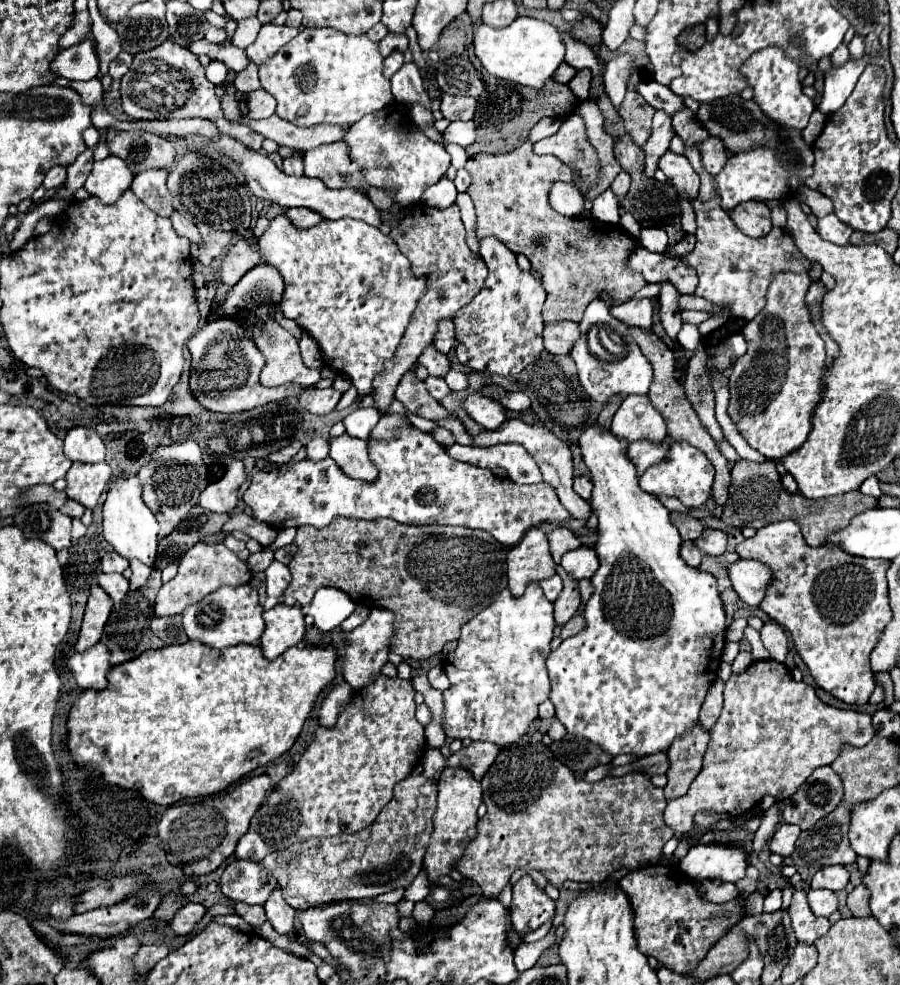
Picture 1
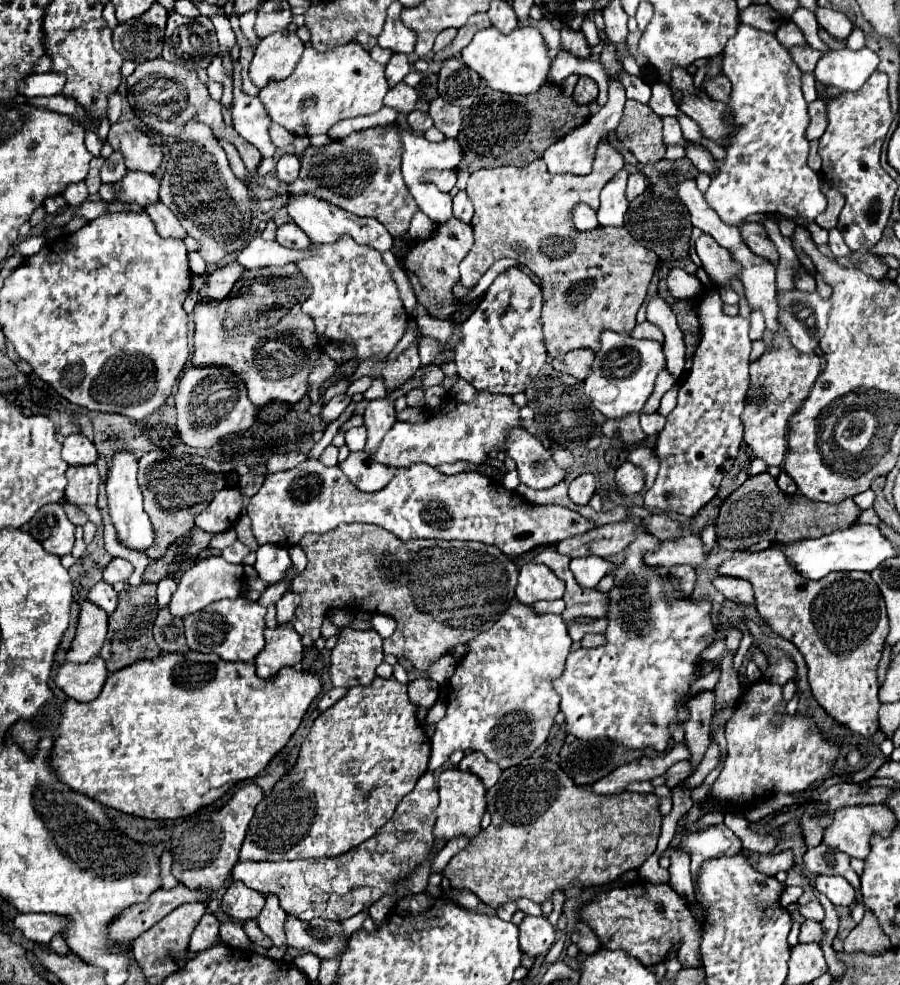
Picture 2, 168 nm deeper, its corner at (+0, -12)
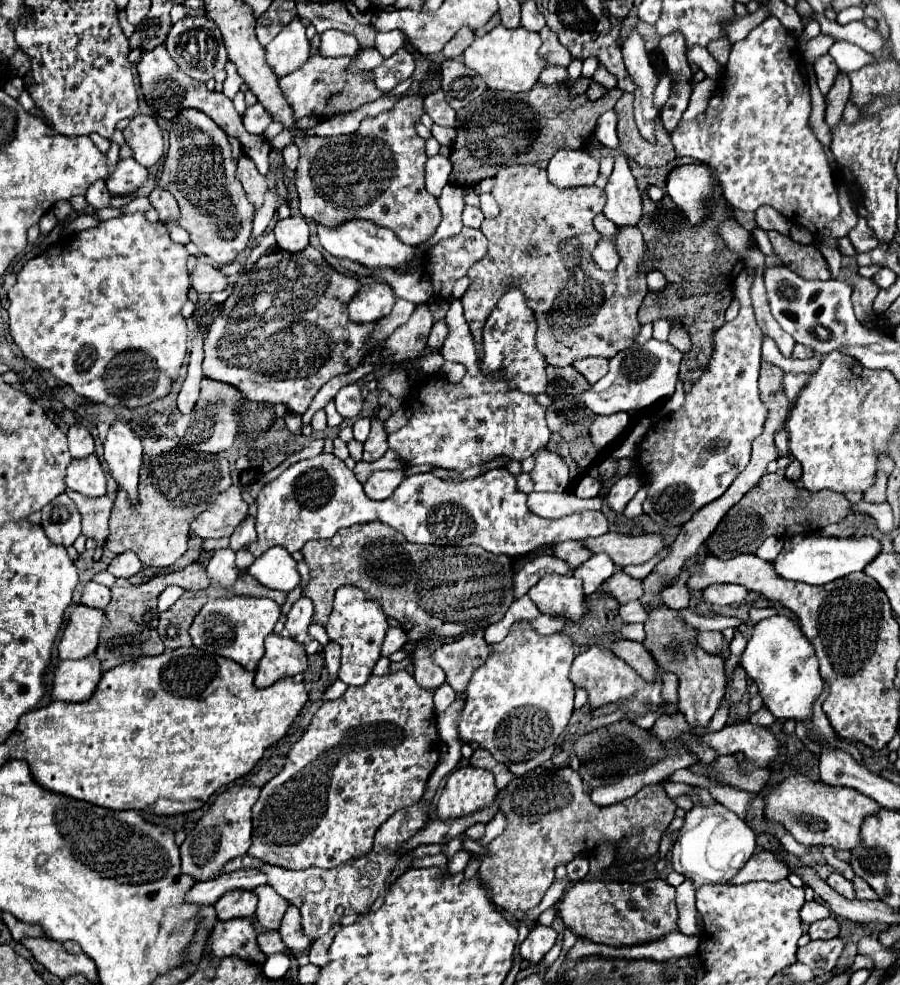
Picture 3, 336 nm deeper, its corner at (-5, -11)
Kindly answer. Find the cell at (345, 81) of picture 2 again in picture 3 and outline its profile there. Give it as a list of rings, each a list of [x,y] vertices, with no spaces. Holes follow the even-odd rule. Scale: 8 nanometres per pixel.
[[[311,55],[307,59],[307,63],[299,69],[299,71],[293,71],[291,75],[287,77],[281,77],[279,79],[279,87],[283,91],[283,97],[287,99],[289,107],[293,109],[293,117],[295,119],[301,119],[301,117],[317,117],[319,121],[327,121],[331,117],[343,117],[355,109],[359,109],[361,105],[365,103],[371,103],[379,97],[383,97],[383,91],[379,91],[373,83],[373,73],[371,71],[351,71],[349,67],[357,61],[357,57],[321,57],[321,55]]]

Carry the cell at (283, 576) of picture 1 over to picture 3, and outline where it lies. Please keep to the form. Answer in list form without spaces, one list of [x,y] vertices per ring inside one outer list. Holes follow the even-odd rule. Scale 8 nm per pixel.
[[[301,597],[299,601],[293,603],[291,611],[287,613],[285,629],[291,633],[291,637],[297,637],[301,631],[307,631],[313,615],[313,603],[307,597]]]

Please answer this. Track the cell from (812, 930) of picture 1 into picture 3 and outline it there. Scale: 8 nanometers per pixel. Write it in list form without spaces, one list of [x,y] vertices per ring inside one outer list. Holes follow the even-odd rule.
[[[833,915],[823,919],[823,921],[815,921],[809,927],[809,937],[811,939],[833,939],[833,937],[837,937],[837,933],[839,933],[839,925],[837,925]]]

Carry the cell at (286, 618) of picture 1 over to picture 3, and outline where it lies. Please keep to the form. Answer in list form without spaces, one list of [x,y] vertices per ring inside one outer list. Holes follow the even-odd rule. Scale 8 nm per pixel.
[[[277,633],[267,635],[265,655],[255,671],[255,685],[269,687],[281,677],[293,677],[307,669],[307,653],[301,643]]]

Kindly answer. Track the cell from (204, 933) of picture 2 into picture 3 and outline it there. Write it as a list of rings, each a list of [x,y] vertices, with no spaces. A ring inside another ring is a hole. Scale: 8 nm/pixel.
[[[229,919],[229,921],[217,921],[211,935],[209,935],[209,941],[207,941],[207,947],[209,951],[215,955],[215,957],[227,957],[227,955],[239,955],[247,961],[257,961],[257,963],[263,963],[265,961],[265,955],[259,951],[257,947],[257,941],[255,941],[257,933],[251,925],[251,919]]]

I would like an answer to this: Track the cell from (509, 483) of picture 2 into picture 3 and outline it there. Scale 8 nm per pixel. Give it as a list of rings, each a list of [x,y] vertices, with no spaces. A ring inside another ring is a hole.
[[[459,301],[451,303],[447,327],[449,337],[441,347],[443,359],[463,363],[467,375],[461,383],[449,383],[443,377],[429,377],[425,383],[413,386],[404,403],[410,409],[415,403],[413,415],[403,429],[389,435],[389,449],[393,449],[407,467],[433,465],[465,471],[473,465],[487,463],[497,455],[523,461],[539,447],[545,447],[551,435],[545,423],[545,407],[537,405],[533,395],[509,389],[507,383],[499,383],[499,379],[485,379],[479,371],[475,339]]]

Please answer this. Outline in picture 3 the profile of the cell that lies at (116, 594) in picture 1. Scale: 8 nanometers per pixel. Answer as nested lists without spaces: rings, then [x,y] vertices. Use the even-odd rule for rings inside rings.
[[[89,581],[83,589],[83,605],[95,607],[95,609],[105,609],[111,603],[111,589],[105,585],[99,585],[95,581]]]

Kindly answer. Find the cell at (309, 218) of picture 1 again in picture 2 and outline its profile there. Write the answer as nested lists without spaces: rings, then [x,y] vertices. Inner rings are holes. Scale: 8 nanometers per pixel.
[[[288,222],[288,224],[284,224],[284,226],[278,228],[276,242],[280,246],[292,248],[292,250],[302,250],[302,248],[310,246],[310,238],[294,222]]]

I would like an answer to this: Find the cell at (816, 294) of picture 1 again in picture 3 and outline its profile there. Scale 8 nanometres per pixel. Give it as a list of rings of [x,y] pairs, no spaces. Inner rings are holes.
[[[767,231],[769,241],[773,245],[773,253],[783,261],[783,265],[791,271],[795,271],[797,275],[801,275],[803,279],[829,279],[829,267],[821,255],[821,251],[815,245],[799,245],[795,243],[791,237],[787,235],[779,235],[777,231]]]

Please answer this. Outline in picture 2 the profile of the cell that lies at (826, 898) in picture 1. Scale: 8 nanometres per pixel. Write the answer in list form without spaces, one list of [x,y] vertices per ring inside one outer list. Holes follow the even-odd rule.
[[[808,902],[808,904],[790,904],[788,906],[790,912],[798,912],[808,920],[816,920],[822,922],[824,920],[824,908],[820,902]]]

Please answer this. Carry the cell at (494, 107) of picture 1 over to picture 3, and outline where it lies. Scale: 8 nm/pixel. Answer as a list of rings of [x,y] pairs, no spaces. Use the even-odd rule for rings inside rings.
[[[537,83],[525,93],[487,89],[473,103],[457,111],[457,139],[451,149],[453,171],[449,181],[459,187],[473,187],[481,179],[495,175],[495,169],[503,165],[531,163],[547,167],[555,151],[563,147],[587,147],[597,119],[613,109],[621,95],[623,91],[611,89],[597,101],[587,99],[585,93],[571,97],[565,83]]]

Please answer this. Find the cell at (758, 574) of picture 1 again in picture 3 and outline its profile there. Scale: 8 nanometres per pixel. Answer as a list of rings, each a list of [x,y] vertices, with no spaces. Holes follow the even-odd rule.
[[[709,585],[707,589],[703,589],[703,597],[709,603],[715,605],[733,605],[733,603],[743,603],[747,597],[747,589],[743,585]]]

